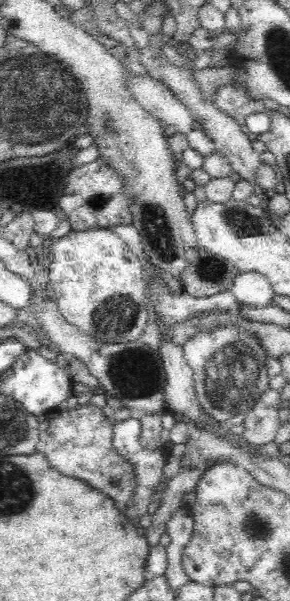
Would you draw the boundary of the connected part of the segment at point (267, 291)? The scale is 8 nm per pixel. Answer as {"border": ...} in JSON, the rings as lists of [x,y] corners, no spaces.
{"border":[[[243,272],[233,280],[231,291],[237,302],[256,308],[266,308],[274,300],[273,284],[259,272]]]}

